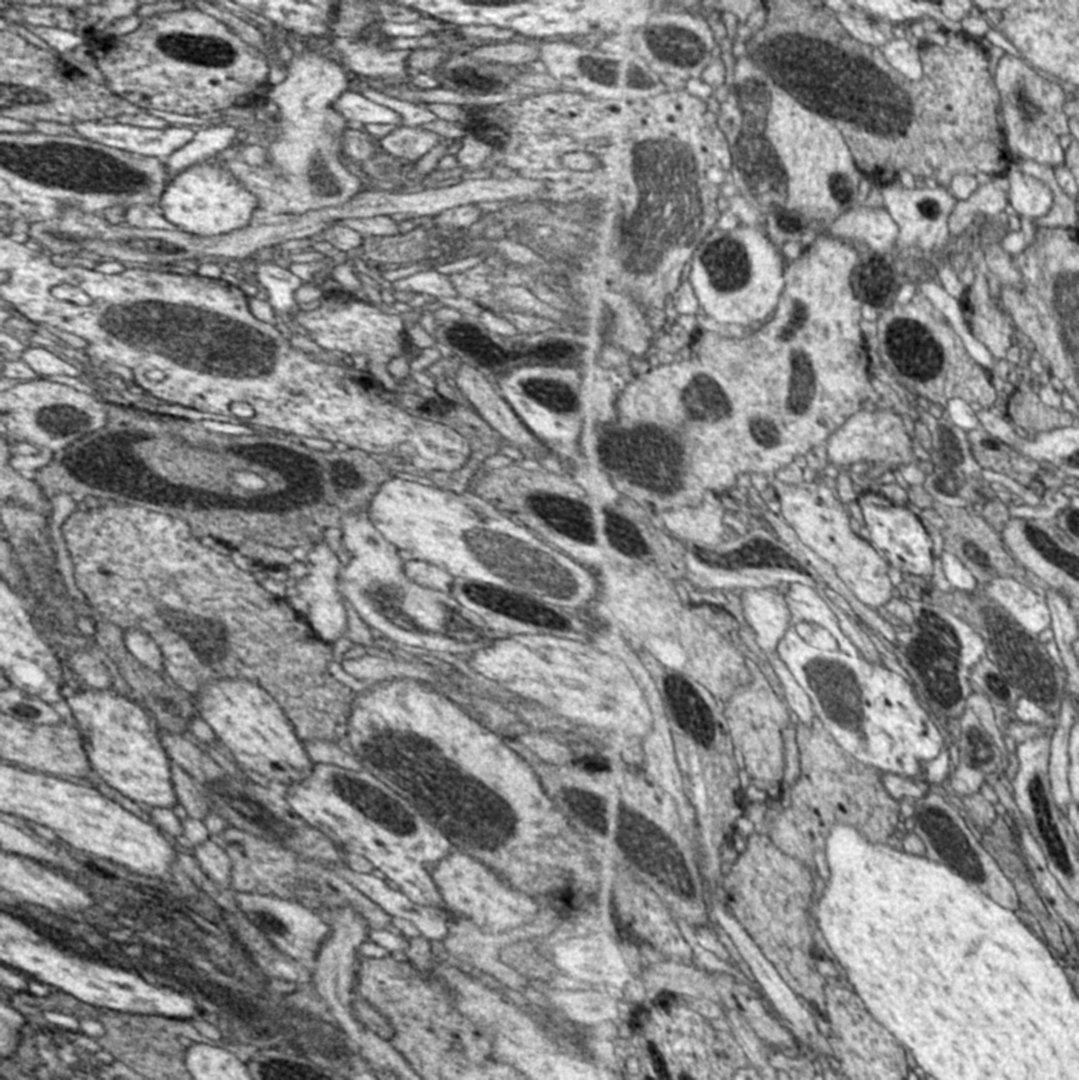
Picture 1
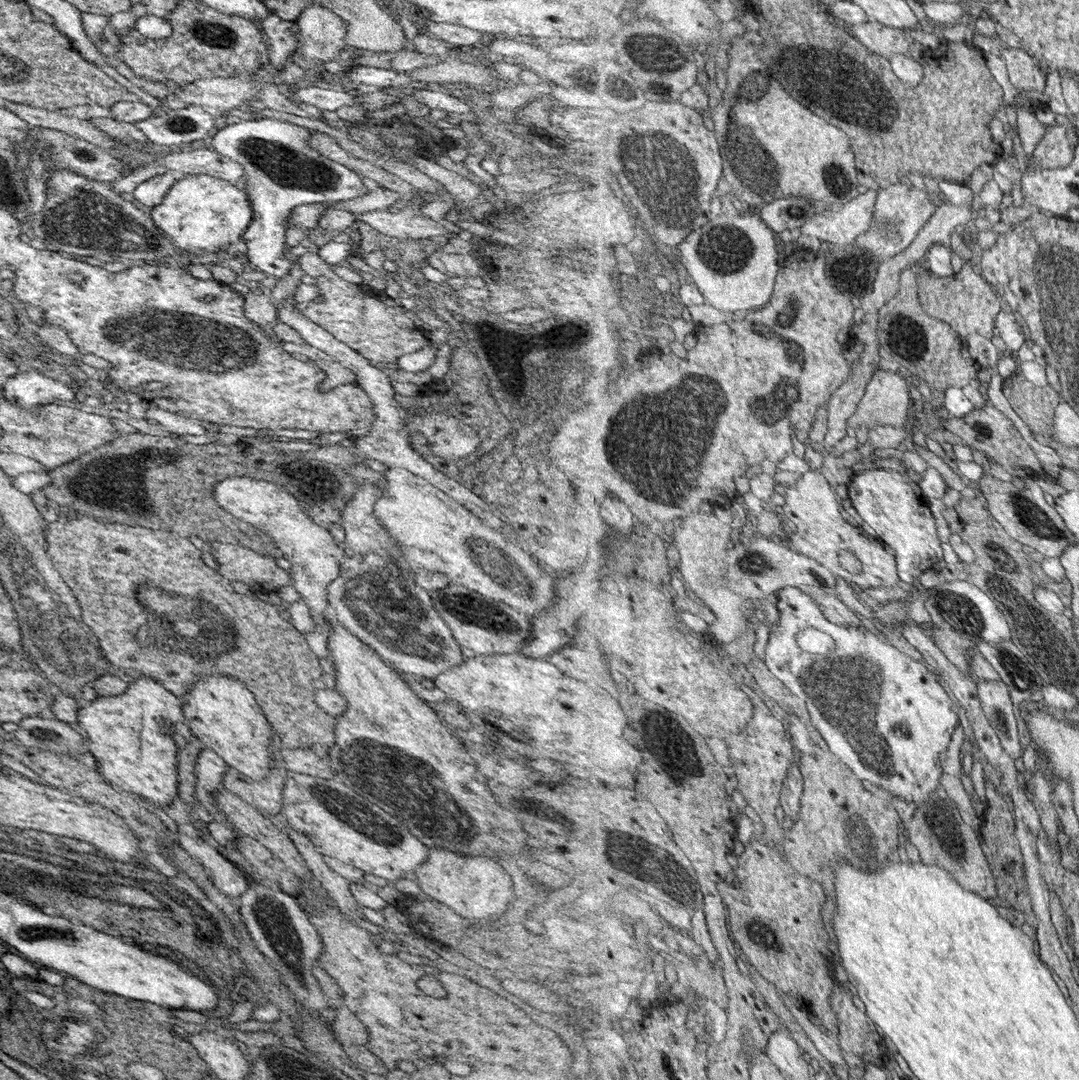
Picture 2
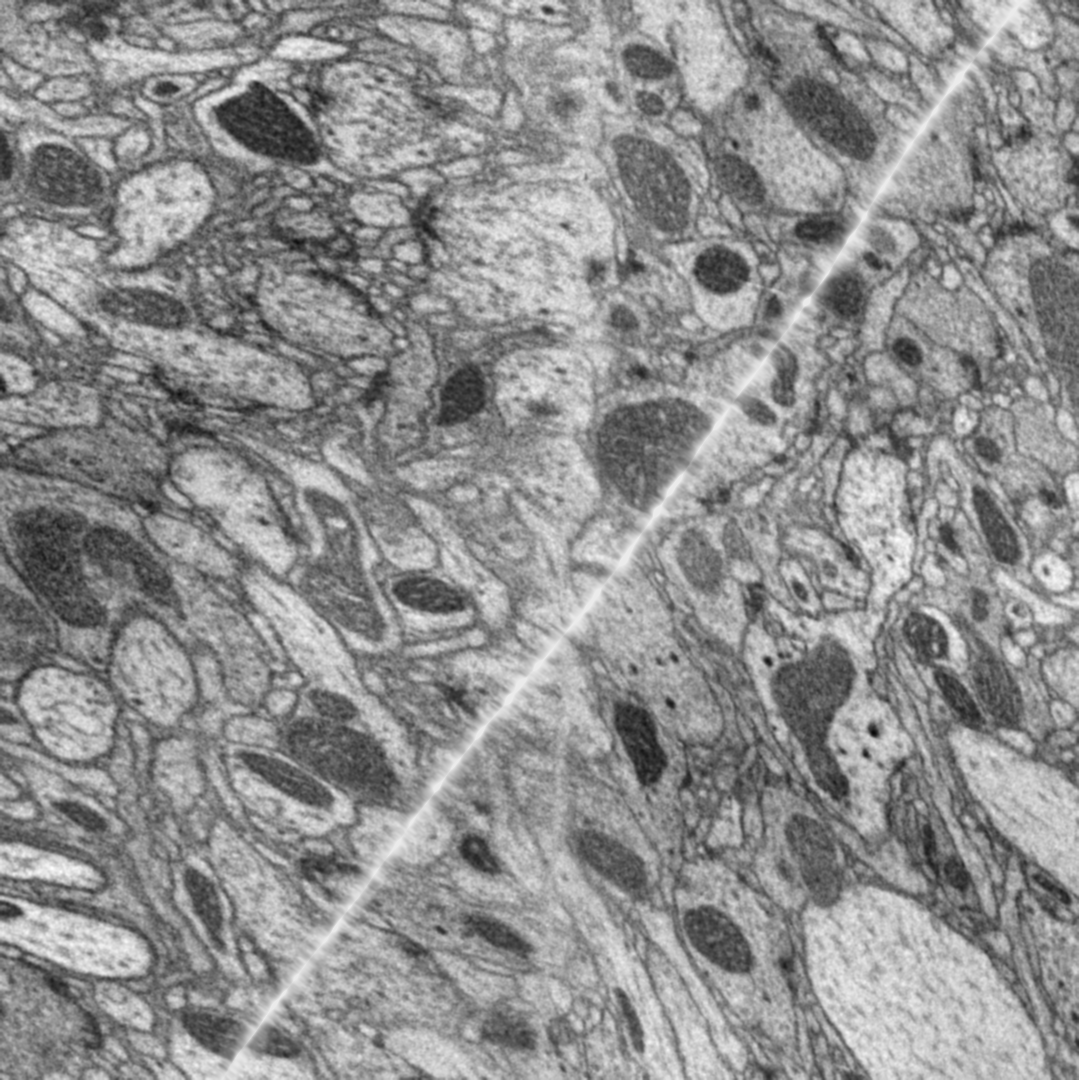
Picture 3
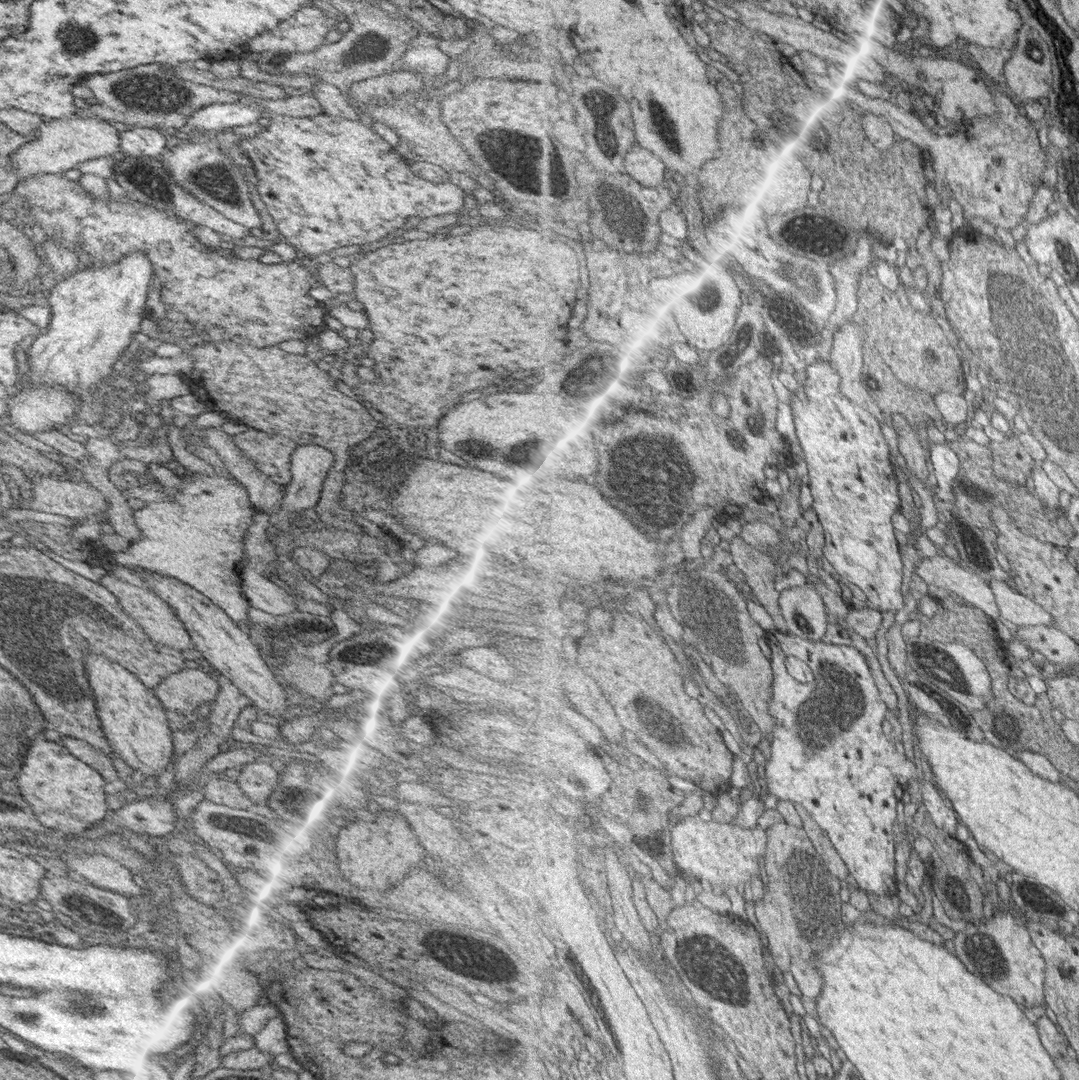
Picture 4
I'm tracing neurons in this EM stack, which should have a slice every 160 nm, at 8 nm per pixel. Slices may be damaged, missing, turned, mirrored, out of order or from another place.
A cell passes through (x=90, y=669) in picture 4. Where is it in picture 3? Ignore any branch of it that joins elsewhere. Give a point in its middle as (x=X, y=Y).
(x=153, y=672)

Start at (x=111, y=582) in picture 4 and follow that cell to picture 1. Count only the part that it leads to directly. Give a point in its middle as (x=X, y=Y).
(x=266, y=556)

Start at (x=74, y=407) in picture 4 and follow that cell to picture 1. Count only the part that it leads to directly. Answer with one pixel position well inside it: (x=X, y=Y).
(x=204, y=202)

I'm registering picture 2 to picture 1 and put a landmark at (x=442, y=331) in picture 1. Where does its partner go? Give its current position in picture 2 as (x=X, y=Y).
(x=460, y=320)

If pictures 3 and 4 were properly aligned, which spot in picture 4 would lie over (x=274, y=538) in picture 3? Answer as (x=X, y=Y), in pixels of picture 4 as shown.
(x=243, y=607)

